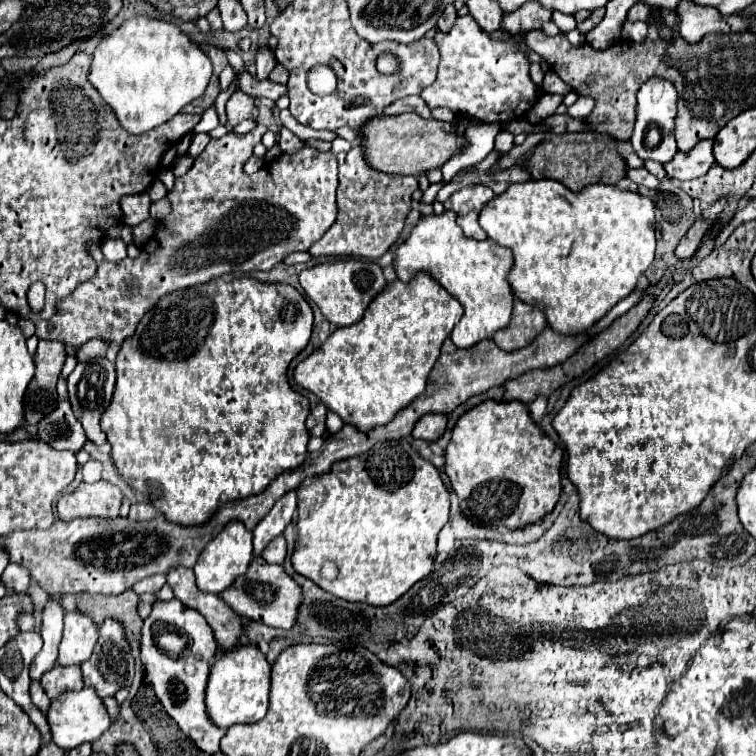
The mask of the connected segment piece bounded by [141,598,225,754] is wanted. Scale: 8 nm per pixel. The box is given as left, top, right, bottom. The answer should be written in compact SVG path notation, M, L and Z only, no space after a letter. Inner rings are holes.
M177 598L169 602L157 602L151 614L145 618L141 628L141 664L145 670L145 682L155 690L155 696L163 704L165 712L179 724L179 728L207 754L219 752L219 740L225 736L225 728L219 728L207 716L205 706L205 688L209 678L209 660L215 656L217 644L213 638L211 626L203 622L203 616L197 610L187 610ZM165 632L173 632L187 638L189 654L187 656L171 656L159 644L157 638Z

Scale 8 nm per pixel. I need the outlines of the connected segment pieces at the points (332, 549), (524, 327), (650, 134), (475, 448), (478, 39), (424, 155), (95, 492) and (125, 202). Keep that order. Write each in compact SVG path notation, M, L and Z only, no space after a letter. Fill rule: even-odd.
M385 440L365 452L363 460L359 456L347 458L335 462L327 474L307 478L299 486L297 514L299 534L291 556L293 568L337 598L387 606L431 572L437 554L437 534L449 520L449 492L441 480L441 472L423 460L411 444ZM325 560L333 560L339 566L339 578L333 582L321 580L319 576Z
M515 298L513 316L511 316L509 326L495 332L493 340L499 348L513 352L513 350L529 346L535 340L535 336L541 330L545 330L545 326L547 326L547 320L545 320L543 310Z
M649 78L643 82L643 86L637 92L637 118L635 118L635 128L631 136L631 146L639 154L641 160L655 160L655 162L669 162L675 152L675 116L677 116L677 90L675 86L665 80L665 78Z
M485 400L465 412L451 430L451 440L445 448L445 474L449 476L453 492L459 498L461 512L469 520L481 526L499 526L513 520L511 516L515 512L515 526L511 528L523 528L529 522L539 522L555 508L561 496L561 458L563 450L541 432L541 428L531 420L523 402Z
M467 14L457 18L447 34L437 32L435 42L441 52L437 80L421 94L431 110L445 106L483 122L507 122L523 118L537 104L537 84L529 78L529 62L517 50L521 34L515 36L515 42L493 42Z
M419 114L381 116L369 122L363 130L363 146L367 150L367 162L371 168L391 174L421 174L443 166L453 154L467 146L467 138L457 132L453 124L443 124L435 118L423 120Z
M105 480L85 484L81 482L75 492L65 494L57 500L57 512L63 522L87 516L115 518L121 510L121 490Z
M147 192L123 196L119 204L121 204L121 210L123 210L123 218L129 220L131 226L137 226L137 224L143 222L145 218L149 218L151 198L147 196Z

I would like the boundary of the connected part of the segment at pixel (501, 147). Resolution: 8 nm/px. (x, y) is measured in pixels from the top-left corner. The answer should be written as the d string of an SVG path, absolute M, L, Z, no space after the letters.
M501 130L501 132L497 134L497 138L495 138L495 150L501 152L501 154L505 154L505 152L509 152L511 148L513 148L513 134L507 132L507 130Z

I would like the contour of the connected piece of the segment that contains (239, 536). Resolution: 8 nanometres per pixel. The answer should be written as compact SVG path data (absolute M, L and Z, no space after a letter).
M233 520L229 522L199 554L197 564L193 566L195 572L195 582L197 588L203 592L211 592L211 594L221 594L227 586L231 586L231 582L247 572L247 566L251 562L251 554L253 554L253 534L245 528L243 522Z

